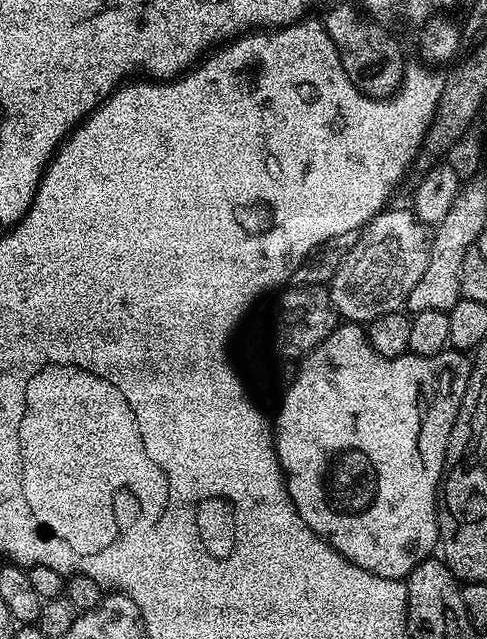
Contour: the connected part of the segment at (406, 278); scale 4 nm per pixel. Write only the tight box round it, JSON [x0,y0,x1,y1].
[327,208,430,324]

